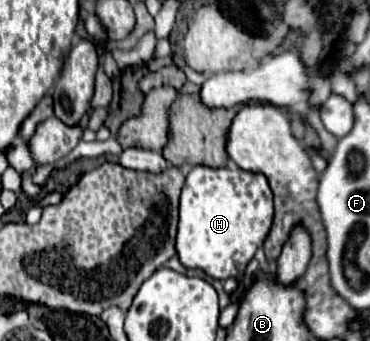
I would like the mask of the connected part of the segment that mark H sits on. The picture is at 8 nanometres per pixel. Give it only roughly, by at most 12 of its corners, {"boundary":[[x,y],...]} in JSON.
{"boundary":[[189,171],[177,257],[243,273],[273,219],[263,173]]}

